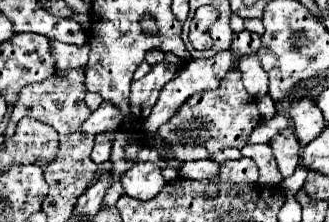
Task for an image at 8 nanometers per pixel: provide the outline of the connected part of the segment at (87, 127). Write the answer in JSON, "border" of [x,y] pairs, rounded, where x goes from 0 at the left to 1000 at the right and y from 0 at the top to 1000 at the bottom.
{"border":[[[310,464],[280,518],[274,536],[255,545],[249,590],[261,608],[298,608],[298,599],[322,599],[322,590],[353,590],[371,554],[371,509],[359,500],[359,482],[340,482],[340,464]]]}

